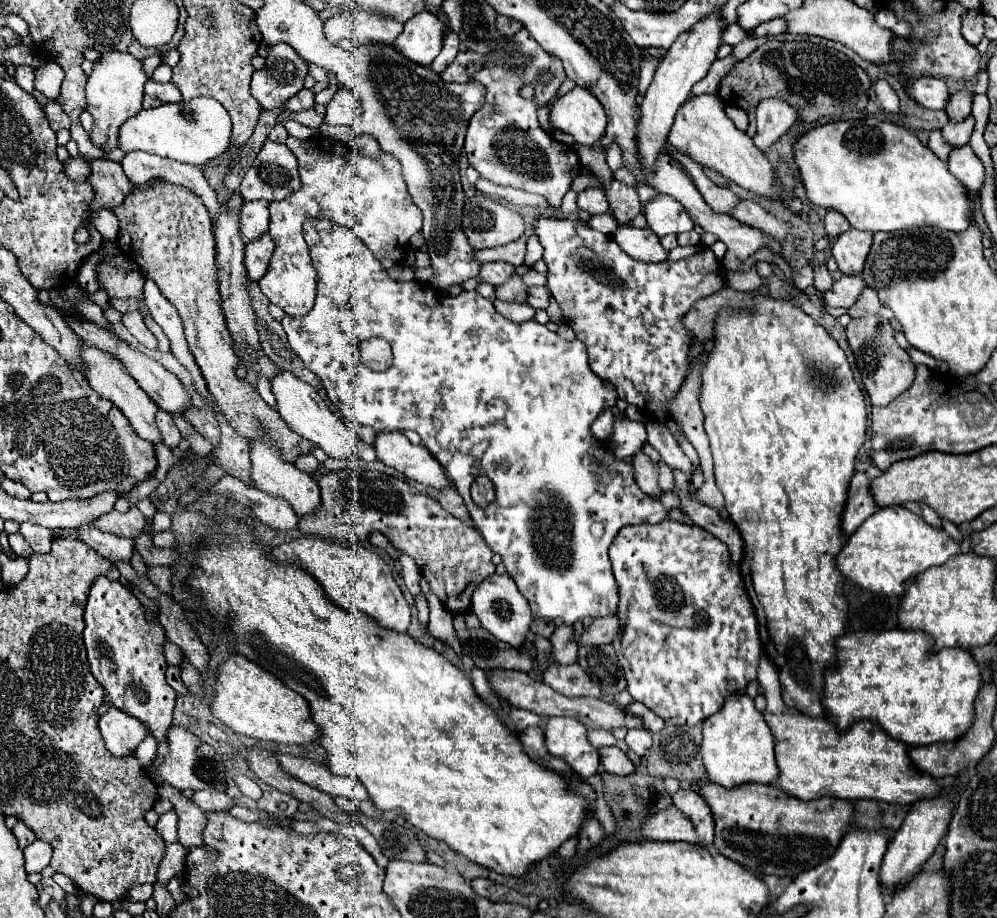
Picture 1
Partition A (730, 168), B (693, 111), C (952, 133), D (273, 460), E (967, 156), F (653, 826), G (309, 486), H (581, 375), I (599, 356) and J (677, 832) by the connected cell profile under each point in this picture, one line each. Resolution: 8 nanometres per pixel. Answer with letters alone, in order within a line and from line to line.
A B
C
D G
E
F J
H
I

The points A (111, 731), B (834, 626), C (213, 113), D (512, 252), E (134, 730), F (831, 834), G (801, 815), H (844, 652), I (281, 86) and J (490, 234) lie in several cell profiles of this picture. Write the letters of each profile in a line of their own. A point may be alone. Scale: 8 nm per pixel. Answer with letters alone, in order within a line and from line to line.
A E
B
C
D
F G
H
I
J

